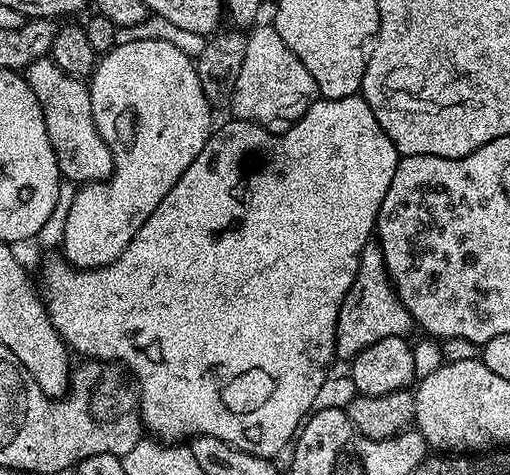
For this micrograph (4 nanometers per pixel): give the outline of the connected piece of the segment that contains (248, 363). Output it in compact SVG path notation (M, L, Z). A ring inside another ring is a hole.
M360 96L351 98L318 97L307 112L292 123L281 135L255 122L232 120L206 142L199 156L185 169L183 176L163 196L163 200L147 216L143 228L135 232L131 244L111 264L93 270L79 270L64 257L49 258L41 266L39 294L46 313L59 336L74 355L85 354L86 359L98 362L115 362L131 375L141 404L141 425L154 439L165 444L192 440L198 434L215 436L237 450L260 458L276 459L281 449L294 441L315 404L320 385L330 373L329 365L337 353L337 317L339 308L355 280L359 256L374 237L377 213L381 211L383 196L395 176L399 155L395 144L379 128L375 112Z

